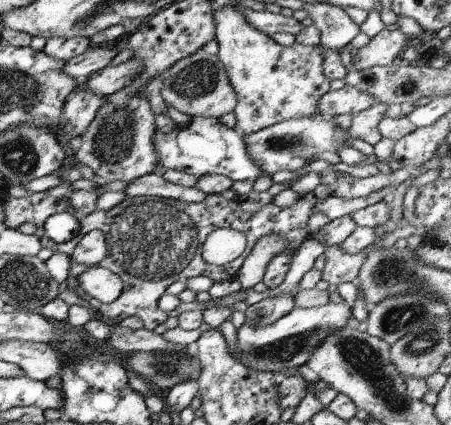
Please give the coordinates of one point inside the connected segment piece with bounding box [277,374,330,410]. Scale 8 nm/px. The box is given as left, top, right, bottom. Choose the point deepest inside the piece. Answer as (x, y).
(291, 389)

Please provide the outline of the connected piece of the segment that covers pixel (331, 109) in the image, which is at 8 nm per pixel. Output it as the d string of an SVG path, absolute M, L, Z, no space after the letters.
M345 85L338 90L328 90L320 96L318 112L329 117L339 116L339 114L357 114L377 103L379 103L378 100L375 100L368 92Z

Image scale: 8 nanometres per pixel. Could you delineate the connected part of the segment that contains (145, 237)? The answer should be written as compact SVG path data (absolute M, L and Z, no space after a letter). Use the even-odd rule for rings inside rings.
M32 193L25 198L13 198L6 196L4 199L4 223L5 226L9 228L16 229L20 224L23 223L33 223L36 226L35 235L39 237L40 243L43 247L49 248L53 253L63 253L66 254L70 259L70 270L72 274L68 274L66 278L66 288L71 288L79 298L81 298L87 306L97 310L104 317L109 317L114 320L114 324L118 324L123 318L127 316L137 316L141 319L143 328L148 331L152 331L157 324L164 322L167 316L165 312L157 308L157 300L163 294L163 291L169 284L175 282L176 280L186 281L191 276L207 276L212 282L223 282L230 281L236 275L239 270L240 264L246 257L246 253L250 251L250 248L254 245L254 242L265 233L277 233L280 236L286 238L286 250L277 257L271 259L267 266L264 267L264 273L262 276L262 282L265 284L267 289L275 288L287 274L290 260L292 259L292 254L299 248L301 244L306 243L308 238L307 230L307 218L312 212L312 208L316 203L316 199L313 193L305 193L299 195L298 199L295 200L290 206L279 208L272 203L264 204L257 212L248 213L241 210L238 200L227 200L221 194L208 194L204 195L204 199L198 203L187 204L183 201L174 201L171 199L166 199L163 197L125 197L121 199L113 208L107 209L106 211L93 211L88 215L84 215L82 212L73 211L68 203L68 197L61 197L59 199L48 196L47 193ZM57 212L70 212L80 224L79 236L84 235L90 230L100 230L105 235L105 244L107 247L107 254L103 258L101 265L110 271L113 271L122 280L122 291L121 294L109 304L103 304L94 298L85 294L76 284L76 272L81 271L84 267L77 266L73 264L71 260L73 246L77 242L79 236L64 242L64 243L54 243L48 236L41 234L41 224L50 217L52 214ZM219 227L229 227L230 229L235 229L240 233L243 233L246 238L246 250L232 260L230 263L221 266L208 265L200 255L201 243L205 240L205 237L215 228Z

